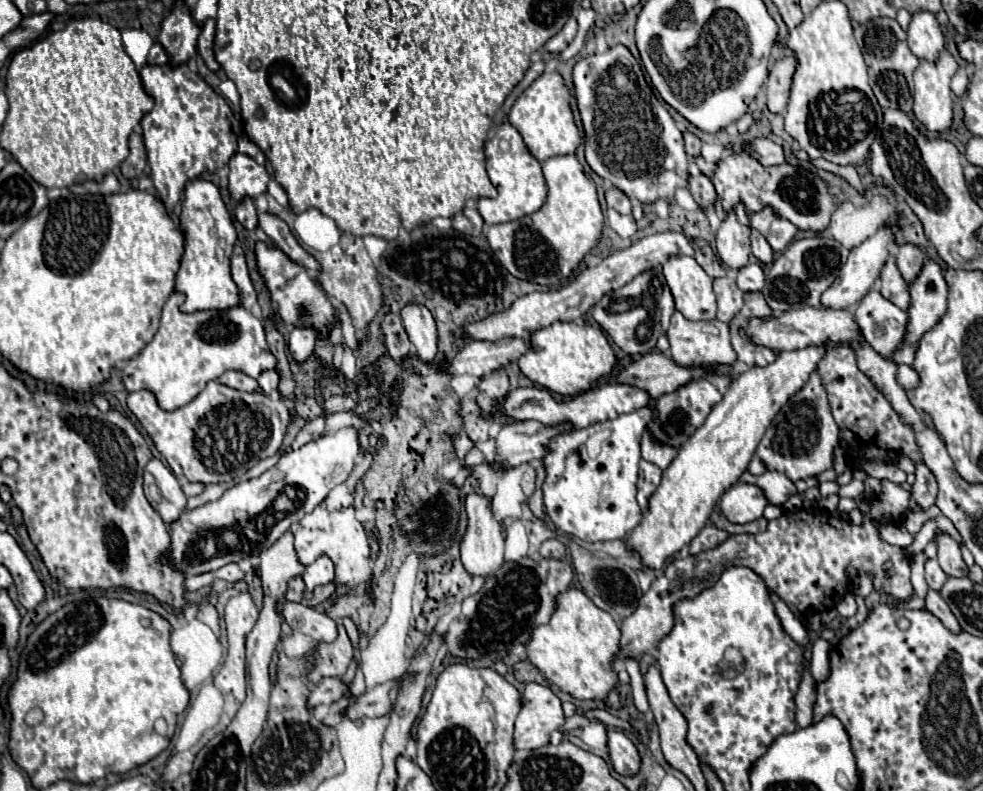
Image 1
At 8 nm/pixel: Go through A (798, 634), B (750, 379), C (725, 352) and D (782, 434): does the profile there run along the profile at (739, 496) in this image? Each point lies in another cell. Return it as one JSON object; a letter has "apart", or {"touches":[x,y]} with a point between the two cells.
{"A":"apart","B":{"touches":[723,492]},"C":"apart","D":"apart"}

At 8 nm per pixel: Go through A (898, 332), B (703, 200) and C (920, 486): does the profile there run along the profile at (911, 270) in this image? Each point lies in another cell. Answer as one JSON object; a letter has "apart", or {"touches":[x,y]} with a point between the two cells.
{"A":"apart","B":"apart","C":"apart"}

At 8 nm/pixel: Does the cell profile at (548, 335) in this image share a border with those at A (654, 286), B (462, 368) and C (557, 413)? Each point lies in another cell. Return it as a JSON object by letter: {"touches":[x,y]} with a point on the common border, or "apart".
{"A":{"touches":[605,333]},"B":{"touches":[526,350]},"C":{"touches":[578,394]}}

